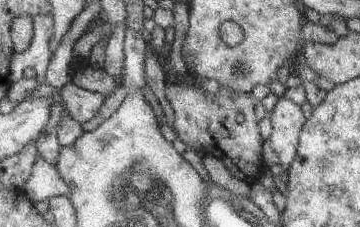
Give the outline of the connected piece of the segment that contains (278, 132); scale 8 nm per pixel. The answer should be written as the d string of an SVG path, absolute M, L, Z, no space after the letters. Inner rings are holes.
M282 96L273 108L270 119L271 147L279 156L279 163L288 169L296 154L299 134L306 122L305 115L299 105Z

